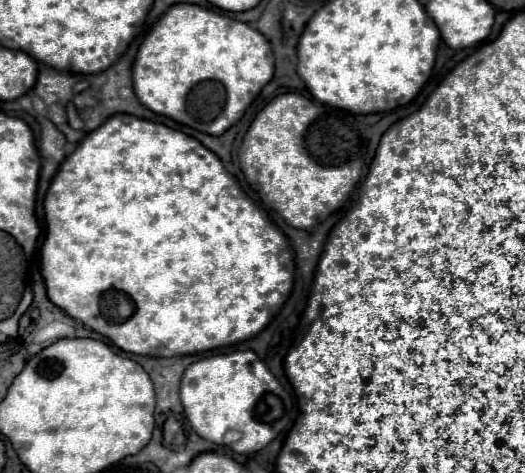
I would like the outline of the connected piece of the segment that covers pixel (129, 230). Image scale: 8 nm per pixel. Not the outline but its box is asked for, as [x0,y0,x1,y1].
[41,115,295,357]

